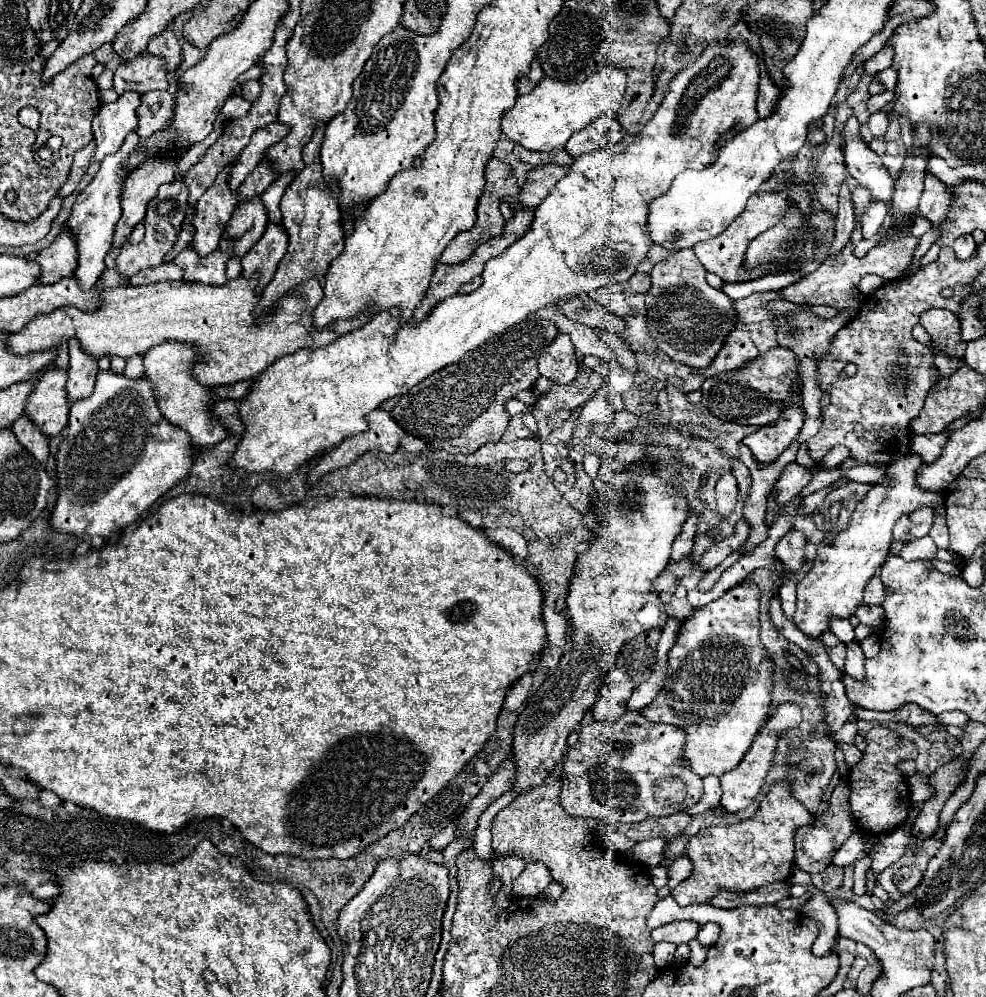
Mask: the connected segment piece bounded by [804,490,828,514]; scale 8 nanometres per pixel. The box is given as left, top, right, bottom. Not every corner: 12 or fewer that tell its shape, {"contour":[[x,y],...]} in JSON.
{"contour":[[818,490],[804,498],[804,512],[814,512],[824,498],[826,490]]}

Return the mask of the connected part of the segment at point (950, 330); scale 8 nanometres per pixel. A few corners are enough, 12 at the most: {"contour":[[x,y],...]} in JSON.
{"contour":[[942,308],[922,312],[934,352],[964,364],[960,318]]}

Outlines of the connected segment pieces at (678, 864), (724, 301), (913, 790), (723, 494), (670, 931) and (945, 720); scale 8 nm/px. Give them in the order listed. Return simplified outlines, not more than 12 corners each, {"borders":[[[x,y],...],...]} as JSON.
{"borders":[[[680,856],[670,866],[668,886],[688,878],[692,864],[688,856]],[[694,250],[658,262],[648,330],[678,362],[708,366],[736,322]],[[908,778],[910,796],[916,804],[932,796],[926,778]],[[722,474],[716,482],[716,514],[728,518],[734,512],[736,478]],[[672,922],[652,930],[654,942],[682,944],[696,938],[698,924]],[[959,711],[944,712],[937,716],[942,726],[964,726],[970,718]]]}

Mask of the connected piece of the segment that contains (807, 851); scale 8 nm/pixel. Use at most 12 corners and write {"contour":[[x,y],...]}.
{"contour":[[842,780],[828,810],[796,832],[796,866],[824,872],[852,836],[848,788]]}

